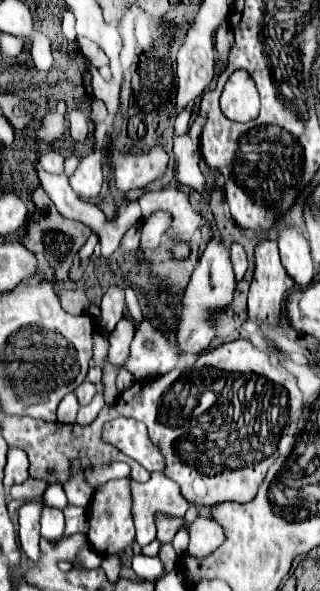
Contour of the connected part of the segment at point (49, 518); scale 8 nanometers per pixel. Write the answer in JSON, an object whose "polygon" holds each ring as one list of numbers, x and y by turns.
{"polygon":[[37,496,33,500,25,500,25,502,35,502,41,504,41,536,43,538,57,538,63,534,65,530,65,518,63,512,59,508,51,508,43,502,43,496]]}

